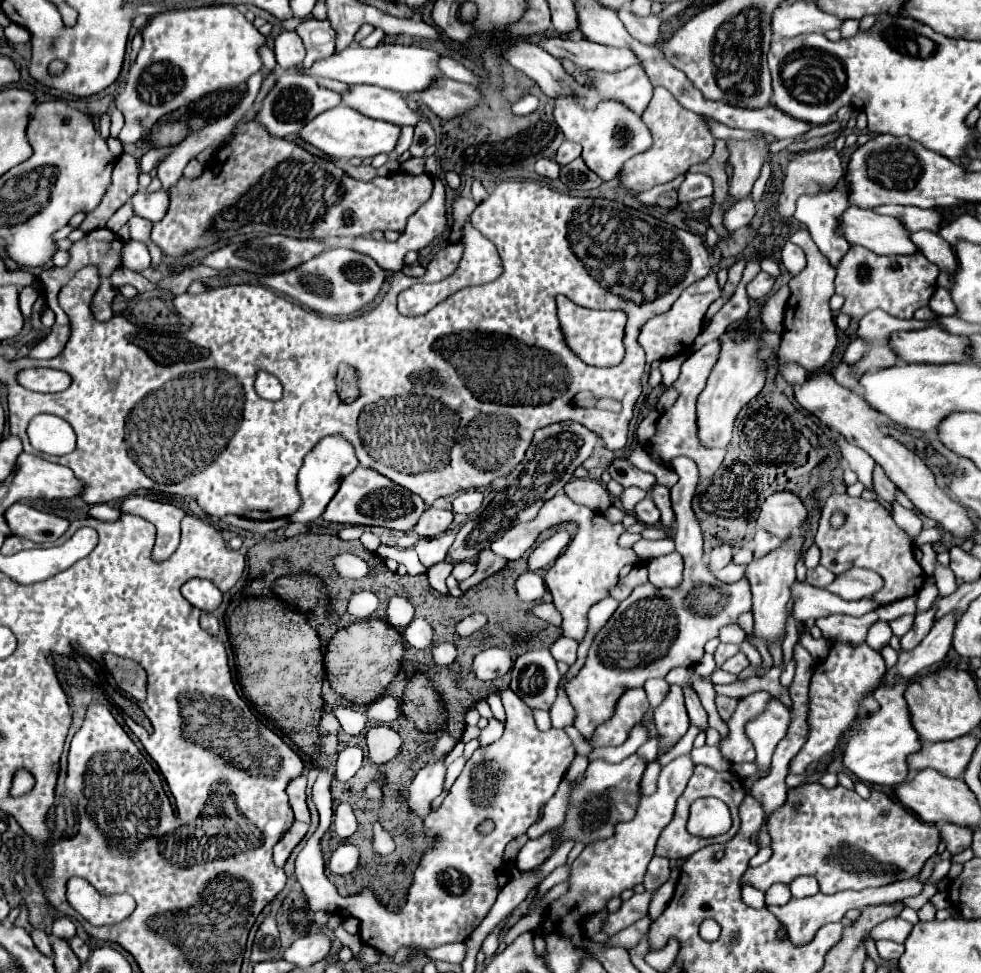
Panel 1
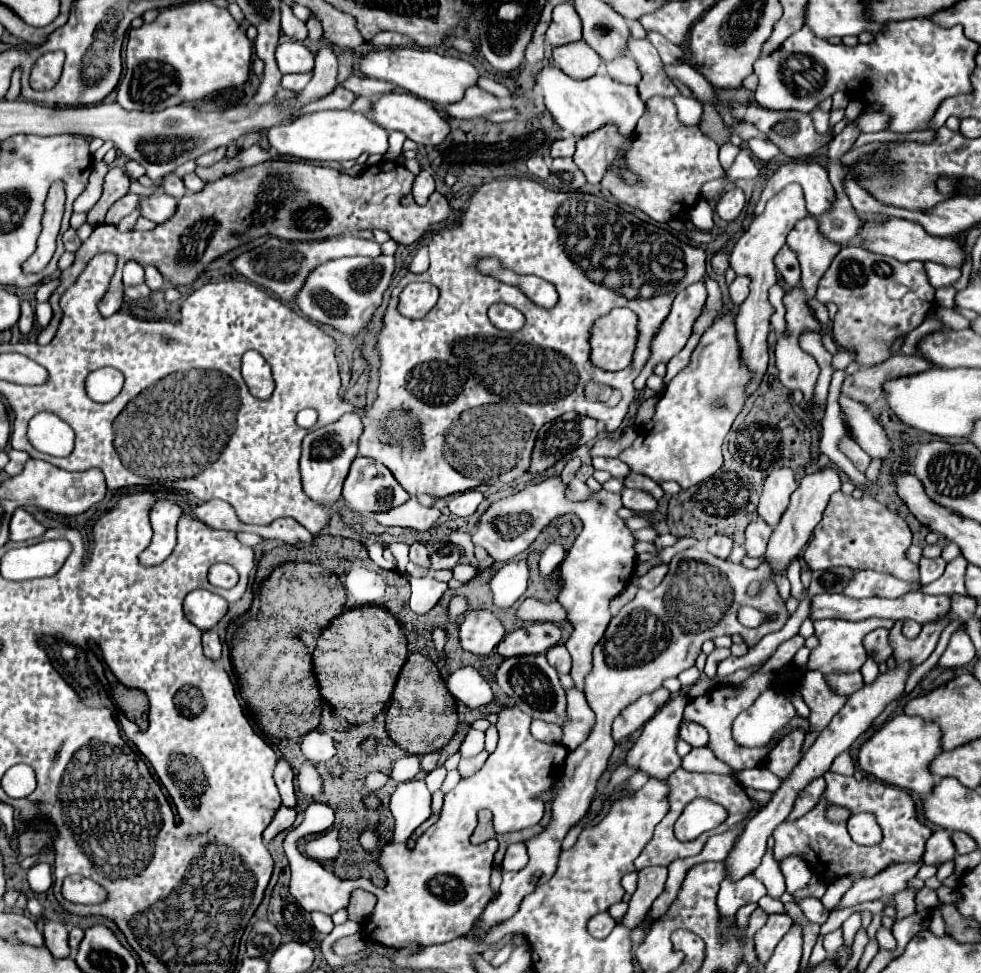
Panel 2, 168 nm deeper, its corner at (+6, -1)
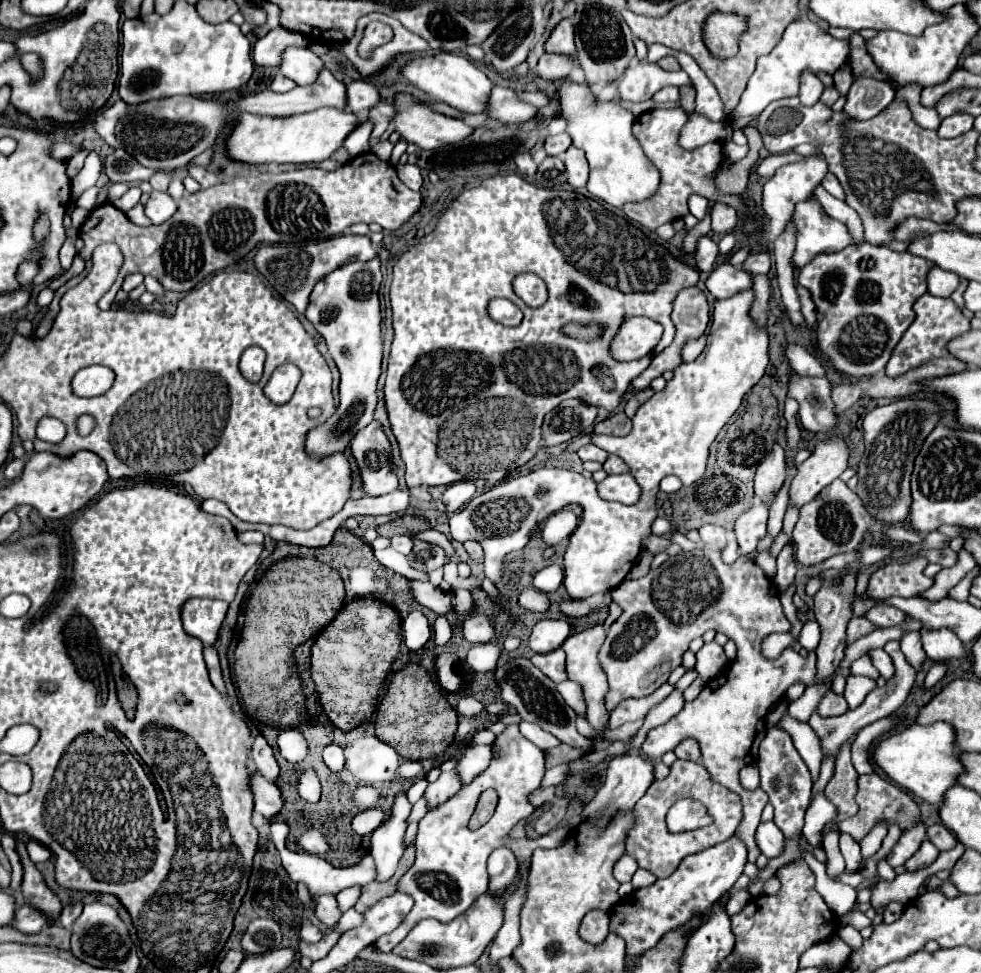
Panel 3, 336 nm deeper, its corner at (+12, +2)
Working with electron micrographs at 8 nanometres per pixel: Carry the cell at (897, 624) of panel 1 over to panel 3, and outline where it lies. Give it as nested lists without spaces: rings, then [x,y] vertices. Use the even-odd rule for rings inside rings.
[[[865,653],[863,657],[859,657],[851,663],[851,675],[865,675],[865,677],[873,677],[873,679],[879,677],[879,671],[873,667],[869,653]]]

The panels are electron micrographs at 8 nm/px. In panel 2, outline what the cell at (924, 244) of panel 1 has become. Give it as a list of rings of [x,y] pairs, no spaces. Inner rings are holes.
[[[925,262],[925,270],[929,276],[929,284],[933,284],[935,288],[953,286],[961,276],[959,268],[947,268],[947,266],[937,264],[937,262]]]

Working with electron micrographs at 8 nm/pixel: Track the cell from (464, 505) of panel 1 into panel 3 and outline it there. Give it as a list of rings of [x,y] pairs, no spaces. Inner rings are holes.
[[[459,481],[455,485],[449,485],[447,491],[443,493],[443,503],[447,511],[461,509],[473,497],[473,491],[475,491],[475,485],[471,481]]]

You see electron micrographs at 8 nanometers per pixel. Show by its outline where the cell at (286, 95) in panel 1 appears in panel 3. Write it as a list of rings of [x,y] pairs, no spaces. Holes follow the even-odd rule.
[[[357,79],[347,85],[347,103],[345,103],[347,111],[363,113],[375,107],[377,103],[379,103],[379,93],[373,83],[365,79]]]

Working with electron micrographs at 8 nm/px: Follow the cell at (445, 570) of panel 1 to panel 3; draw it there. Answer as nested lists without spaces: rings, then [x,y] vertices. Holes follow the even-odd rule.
[[[403,535],[393,537],[393,539],[391,539],[391,545],[393,545],[393,549],[397,549],[397,551],[403,553],[403,555],[408,555],[412,552],[414,542],[410,537]]]

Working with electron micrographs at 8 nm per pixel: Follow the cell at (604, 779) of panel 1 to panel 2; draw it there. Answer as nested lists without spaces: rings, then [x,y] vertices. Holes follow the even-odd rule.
[[[521,842],[521,844],[511,844],[509,848],[507,848],[507,852],[505,852],[505,858],[503,858],[503,862],[501,862],[501,868],[503,870],[521,870],[521,868],[525,868],[525,864],[527,864],[527,850],[525,850],[525,844]]]

